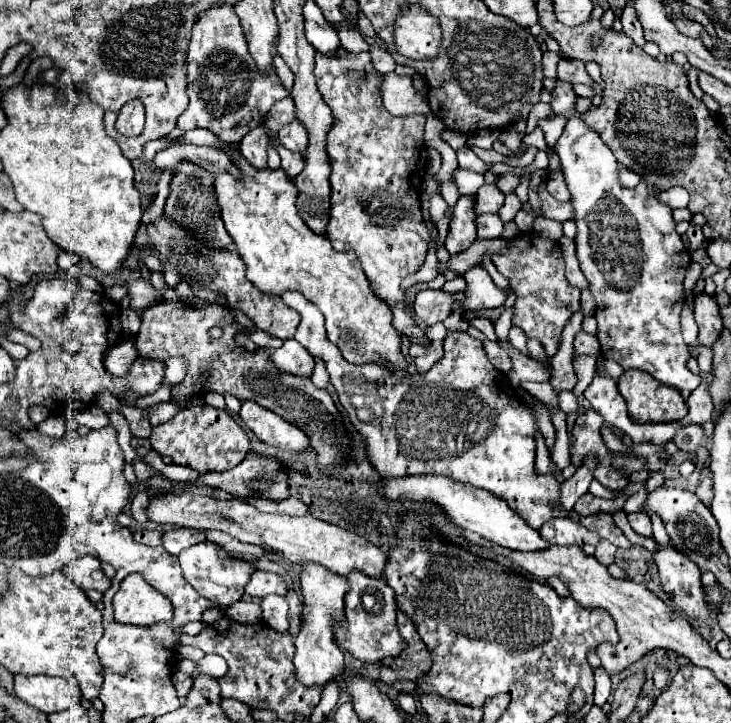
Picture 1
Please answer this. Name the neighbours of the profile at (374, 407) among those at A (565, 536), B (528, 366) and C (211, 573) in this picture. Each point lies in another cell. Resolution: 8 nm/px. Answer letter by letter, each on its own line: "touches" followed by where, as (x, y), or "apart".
A: touches (553, 518)
B: touches (511, 382)
C: apart

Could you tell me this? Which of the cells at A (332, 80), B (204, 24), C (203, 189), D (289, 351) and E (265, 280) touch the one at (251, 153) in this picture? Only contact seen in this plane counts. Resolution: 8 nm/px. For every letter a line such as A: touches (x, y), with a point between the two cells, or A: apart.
A: apart
B: touches (249, 132)
C: apart
D: apart
E: touches (249, 161)

